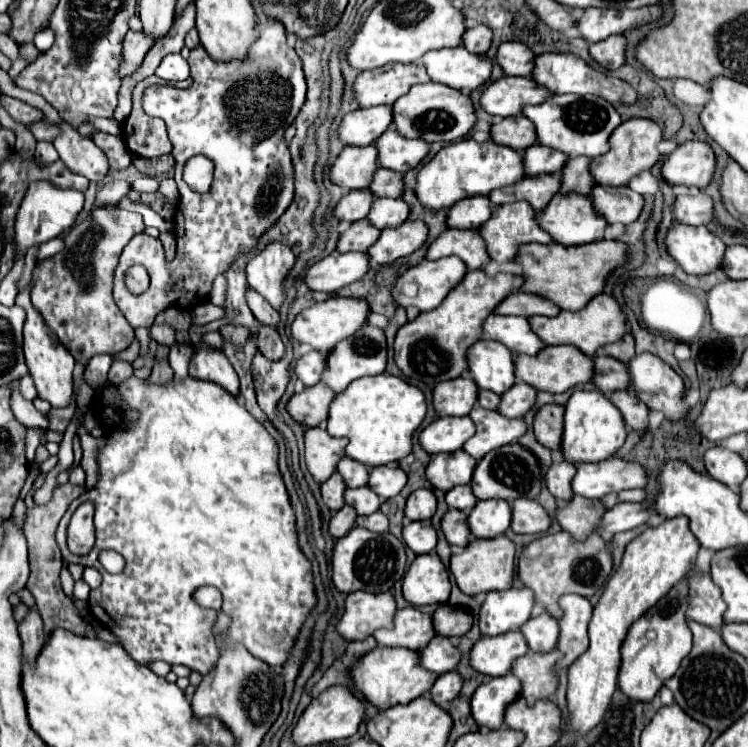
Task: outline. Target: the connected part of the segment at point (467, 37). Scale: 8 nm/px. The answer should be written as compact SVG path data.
M478 25L478 27L474 27L474 29L468 29L466 33L464 33L464 47L468 49L468 51L472 51L472 53L486 53L488 49L490 49L490 45L492 45L492 37L494 37L494 33L492 33L492 29L490 27L486 27L486 25Z

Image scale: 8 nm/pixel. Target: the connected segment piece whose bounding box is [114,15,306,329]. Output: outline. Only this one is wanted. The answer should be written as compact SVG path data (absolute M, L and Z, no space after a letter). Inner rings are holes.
M258 15L258 31L260 39L252 45L250 57L246 61L230 61L218 63L204 53L202 47L190 51L188 63L192 71L192 87L188 89L154 89L148 87L144 93L144 111L148 115L162 117L170 141L174 145L174 159L176 159L176 183L180 191L180 203L174 221L174 235L176 235L176 257L166 265L152 265L152 245L150 235L138 233L132 241L124 247L120 263L114 273L114 299L128 323L136 327L150 327L154 317L168 309L168 307L186 307L186 299L192 295L194 303L206 301L212 291L214 279L228 271L228 267L250 249L256 247L258 239L280 219L280 215L290 207L294 199L294 175L292 175L292 159L290 149L284 141L284 131L290 123L294 123L300 107L306 99L306 77L302 69L302 61L294 49L286 45L286 31L282 23ZM206 155L214 163L214 181L208 193L196 193L184 183L182 171L190 157ZM132 265L144 265L150 275L150 289L132 295L124 283L124 275Z

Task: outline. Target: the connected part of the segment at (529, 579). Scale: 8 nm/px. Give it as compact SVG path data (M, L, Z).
M560 531L556 535L544 535L530 545L524 547L518 563L518 577L520 581L534 591L536 601L546 605L546 611L560 619L562 611L558 605L558 599L566 593L578 593L582 597L592 597L594 593L604 589L604 583L612 575L612 555L606 549L606 541L594 533L586 541L574 541L566 531Z

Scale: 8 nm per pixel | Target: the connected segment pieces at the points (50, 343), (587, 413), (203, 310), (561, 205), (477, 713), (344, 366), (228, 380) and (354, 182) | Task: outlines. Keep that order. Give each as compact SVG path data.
M30 287L24 289L22 293L18 293L18 297L16 297L16 305L20 305L26 311L26 323L24 323L26 365L30 369L30 375L34 377L34 383L36 383L36 389L38 389L38 397L46 399L52 407L66 407L70 403L70 397L72 397L74 357L70 355L70 351L64 351L64 347L60 345L56 335L52 335L52 331L48 331L48 327L44 325L44 319L32 307L28 293L30 293Z
M598 389L574 391L566 403L564 413L564 435L562 435L562 453L568 463L586 463L586 461L604 461L612 457L626 439L626 425L620 419L620 411L608 403L608 397Z
M204 303L204 305L196 307L192 315L194 315L194 319L202 319L202 327L204 327L204 325L208 325L212 321L222 319L224 317L224 309L222 307L216 307L212 303Z
M556 195L544 211L536 215L540 227L560 245L586 245L600 241L608 221L592 207L588 195Z
M512 673L502 677L490 677L484 681L472 697L472 715L478 725L488 729L500 729L504 725L504 707L520 697L520 679Z
M366 325L364 329L360 329L356 335L352 335L350 339L344 339L342 343L338 343L330 355L328 355L328 363L326 363L326 371L322 375L322 383L330 385L336 393L342 393L354 379L364 377L364 375L380 375L386 369L386 359L388 359L388 349L386 349L386 337L384 331L372 325Z
M200 349L194 353L190 361L190 377L196 377L200 381L212 381L238 397L240 385L238 385L238 375L232 371L232 365L228 359L222 355L222 351L214 349Z
M344 147L330 169L330 179L344 191L366 189L376 169L376 147Z

